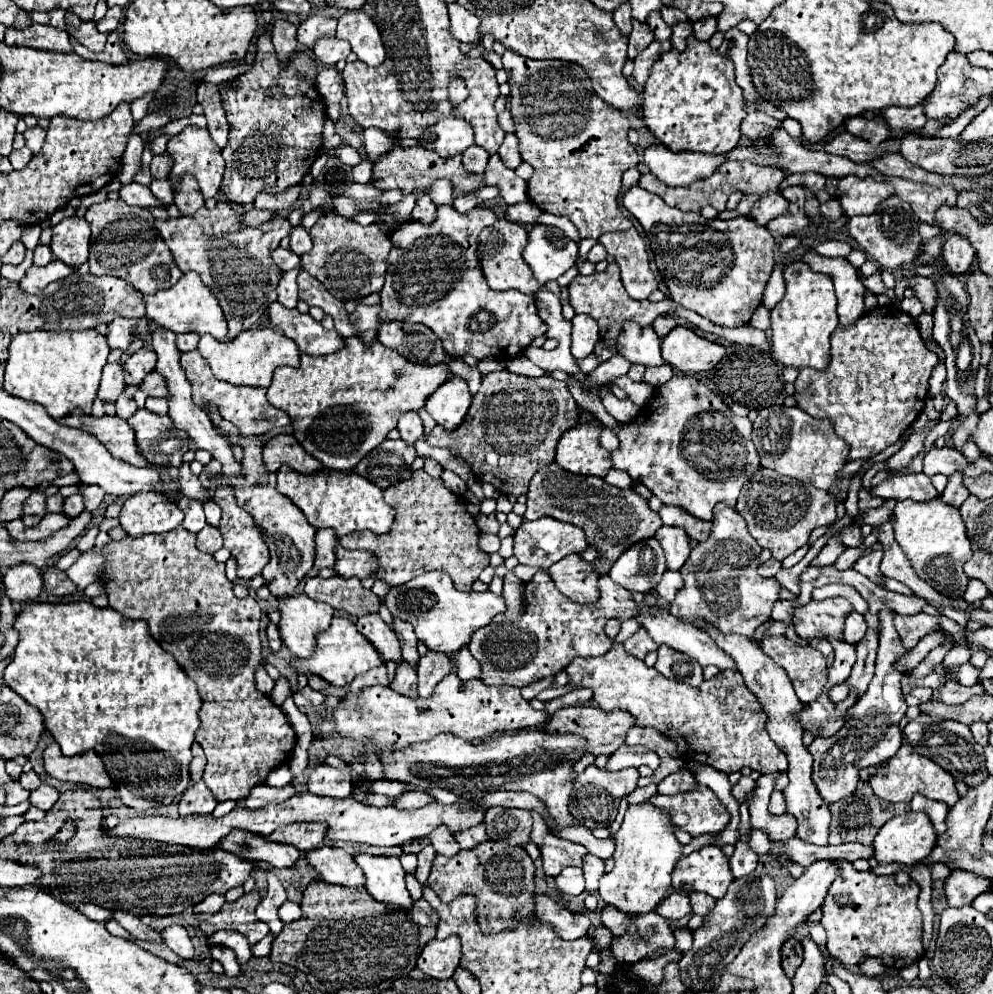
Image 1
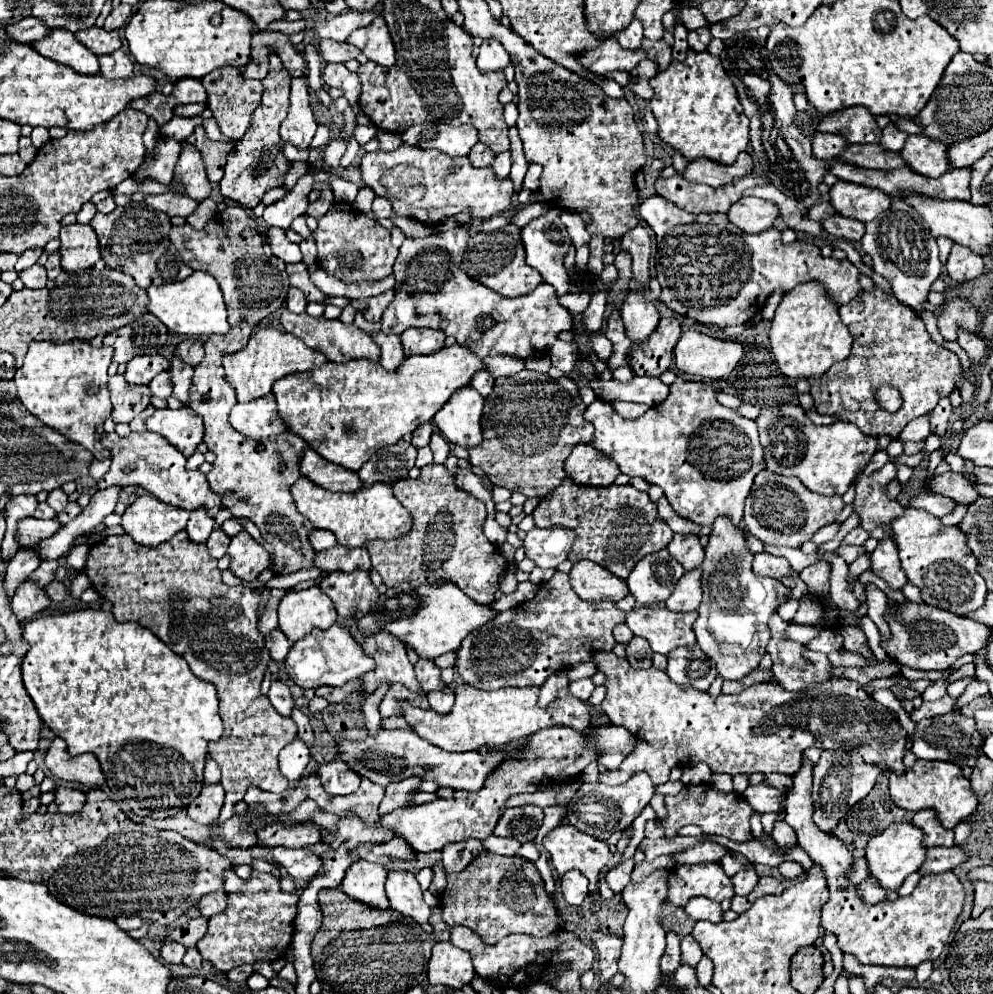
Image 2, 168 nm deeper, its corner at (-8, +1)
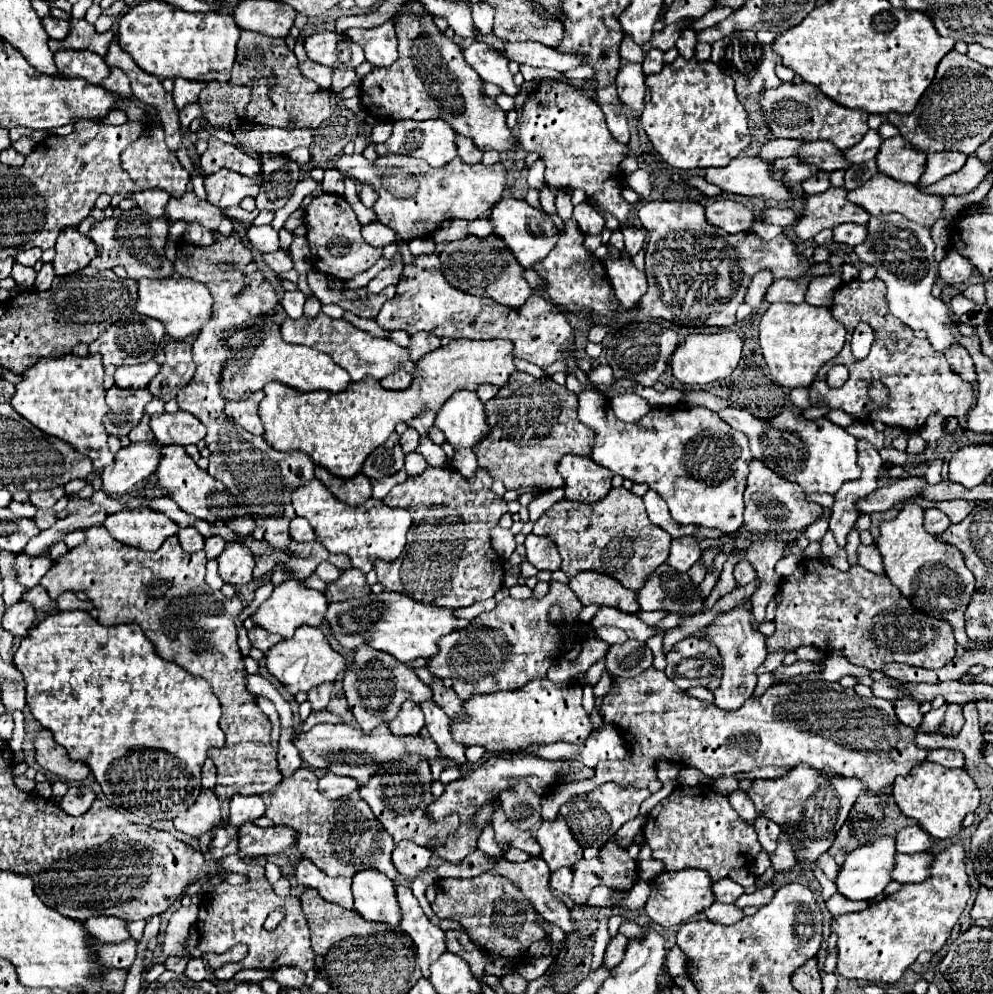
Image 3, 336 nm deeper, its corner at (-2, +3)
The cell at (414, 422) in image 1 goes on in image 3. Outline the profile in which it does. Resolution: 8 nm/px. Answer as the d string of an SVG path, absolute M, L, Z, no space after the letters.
M407 428L407 430L401 434L399 444L401 444L401 448L403 448L405 454L413 452L413 450L417 448L417 444L419 444L419 432L417 432L415 428Z

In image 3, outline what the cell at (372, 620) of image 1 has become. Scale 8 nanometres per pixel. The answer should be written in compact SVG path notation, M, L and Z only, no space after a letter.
M359 646L355 650L353 662L343 676L343 690L349 702L349 710L355 714L357 724L365 734L375 730L379 724L389 724L399 714L405 700L413 700L417 704L433 700L431 688L425 686L407 664L397 662L393 656L381 650L373 650L371 646Z

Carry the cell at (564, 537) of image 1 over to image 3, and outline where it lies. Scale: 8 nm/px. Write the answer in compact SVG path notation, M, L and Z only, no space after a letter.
M529 534L525 540L525 548L527 548L527 560L537 570L549 570L549 572L559 570L561 556L557 554L557 546L553 546L553 542L549 542L549 538Z

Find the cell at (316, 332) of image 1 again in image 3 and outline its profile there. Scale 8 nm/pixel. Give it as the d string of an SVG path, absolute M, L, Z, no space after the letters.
M319 314L313 320L307 318L285 318L283 326L281 326L281 334L287 342L291 344L303 344L303 346L311 346L319 352L329 354L339 366L343 366L345 370L349 370L351 378L363 380L365 376L371 376L375 380L383 380L399 370L407 370L409 374L415 376L415 362L409 358L409 350L391 342L391 340L381 340L381 338L373 338L371 334L355 328L353 324L349 324L347 320L333 320L325 314Z

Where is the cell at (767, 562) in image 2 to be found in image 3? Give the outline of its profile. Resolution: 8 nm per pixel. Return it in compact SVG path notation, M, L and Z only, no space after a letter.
M741 560L737 566L735 566L735 582L739 584L739 586L745 586L745 584L749 584L749 582L753 582L755 580L755 574L753 574L753 566L749 566L749 562L745 562L745 560Z

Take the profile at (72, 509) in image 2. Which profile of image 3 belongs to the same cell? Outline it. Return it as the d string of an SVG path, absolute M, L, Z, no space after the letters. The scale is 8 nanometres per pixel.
M37 510L37 514L33 516L33 520L35 520L35 524L37 524L39 530L47 530L47 528L51 528L57 522L53 510Z

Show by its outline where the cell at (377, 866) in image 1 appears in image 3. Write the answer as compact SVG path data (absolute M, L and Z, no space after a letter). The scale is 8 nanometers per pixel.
M395 886L397 890L397 900L401 904L401 930L411 936L417 948L417 962L425 978L429 978L429 966L443 954L447 952L445 944L445 932L431 924L431 920L423 914L417 898L413 896L411 888L407 886Z

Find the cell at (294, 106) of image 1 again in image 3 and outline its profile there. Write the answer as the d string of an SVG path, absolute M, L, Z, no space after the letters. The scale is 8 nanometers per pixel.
M219 170L205 176L207 200L217 208L239 206L245 196L257 196L263 178L245 178L231 170Z

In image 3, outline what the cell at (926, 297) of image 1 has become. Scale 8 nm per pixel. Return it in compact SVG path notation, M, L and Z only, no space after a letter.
M953 346L953 350L947 350L945 354L951 370L955 374L959 374L963 380L967 380L969 384L973 384L973 390L977 388L977 374L973 368L973 360L969 356L969 352L963 346Z

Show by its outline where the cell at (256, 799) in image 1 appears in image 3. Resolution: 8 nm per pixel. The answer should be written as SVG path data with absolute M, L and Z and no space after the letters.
M233 796L229 804L227 824L241 826L243 822L253 822L265 814L265 804L261 796Z

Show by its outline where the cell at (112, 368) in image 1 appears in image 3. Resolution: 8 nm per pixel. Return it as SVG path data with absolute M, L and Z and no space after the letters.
M113 386L107 390L107 406L109 412L103 418L105 432L109 436L127 436L133 426L141 422L143 408L147 402L151 402L153 396L147 388L143 390L121 390Z

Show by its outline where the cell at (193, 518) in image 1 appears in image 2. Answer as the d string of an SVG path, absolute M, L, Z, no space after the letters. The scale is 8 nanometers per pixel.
M203 506L191 510L191 518L189 518L185 530L193 542L207 542L207 536L211 534L213 528L215 528L215 520L207 514L207 510Z

